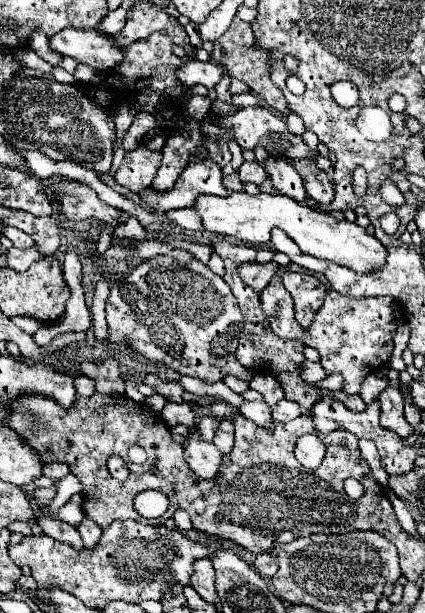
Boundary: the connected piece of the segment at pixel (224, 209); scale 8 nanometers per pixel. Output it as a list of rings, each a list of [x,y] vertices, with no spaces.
[[[240,191],[230,193],[226,197],[218,195],[198,195],[194,203],[194,211],[200,215],[202,227],[210,233],[230,235],[244,243],[256,245],[266,243],[270,239],[270,231],[274,227],[282,229],[288,237],[292,237],[298,247],[314,257],[334,261],[338,265],[350,267],[356,273],[376,273],[386,267],[388,247],[384,247],[372,233],[368,233],[358,223],[336,221],[332,215],[316,211],[308,205],[300,205],[284,195],[268,195],[260,193],[256,197]]]

